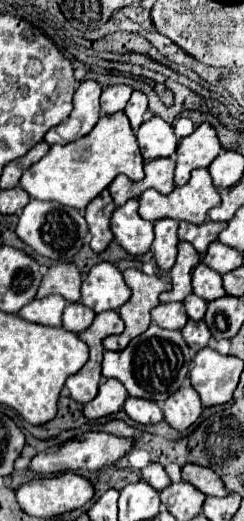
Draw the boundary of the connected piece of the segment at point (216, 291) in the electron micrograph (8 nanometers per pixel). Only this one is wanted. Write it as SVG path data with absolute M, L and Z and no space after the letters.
M200 262L198 268L194 270L192 288L194 288L194 294L198 294L200 298L204 298L208 302L218 300L226 294L224 286L222 286L222 276L218 272L214 272L212 268L208 268L204 262Z

